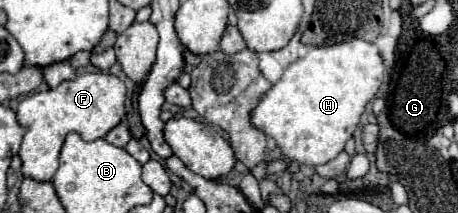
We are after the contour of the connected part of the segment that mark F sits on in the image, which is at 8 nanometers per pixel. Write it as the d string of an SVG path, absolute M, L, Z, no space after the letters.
M83 72L73 80L61 82L57 88L31 94L17 106L17 118L27 128L19 156L23 160L23 176L35 180L51 180L59 168L59 152L69 132L81 134L83 140L105 138L125 118L125 84L109 72Z

